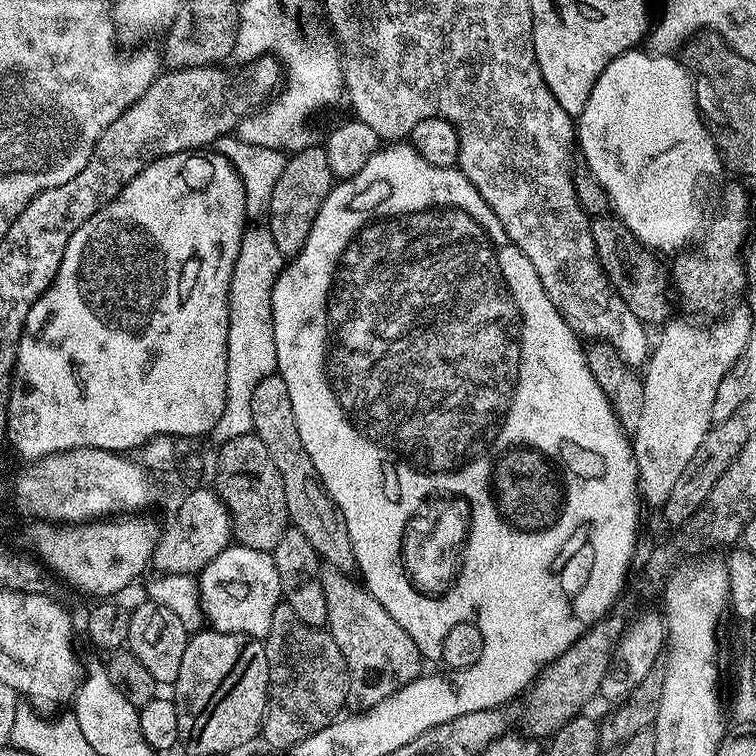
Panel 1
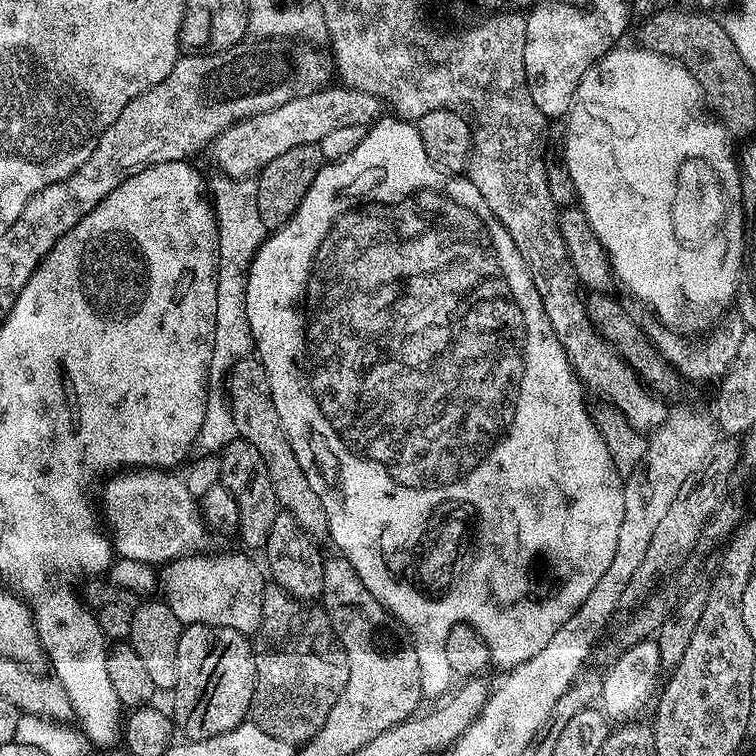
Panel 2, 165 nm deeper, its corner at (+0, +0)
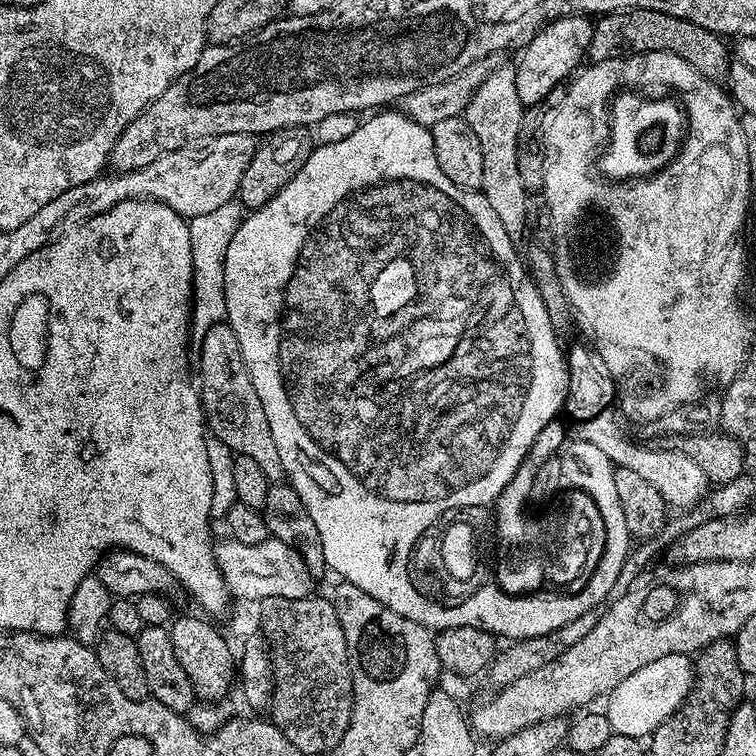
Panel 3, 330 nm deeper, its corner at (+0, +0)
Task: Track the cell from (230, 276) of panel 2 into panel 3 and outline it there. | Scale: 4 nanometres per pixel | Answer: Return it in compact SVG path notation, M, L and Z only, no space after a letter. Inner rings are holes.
M239 203L217 206L206 214L198 214L188 220L190 230L190 250L192 251L192 318L190 328L193 333L209 332L216 324L225 323L226 310L226 250L238 226L244 221L246 212Z

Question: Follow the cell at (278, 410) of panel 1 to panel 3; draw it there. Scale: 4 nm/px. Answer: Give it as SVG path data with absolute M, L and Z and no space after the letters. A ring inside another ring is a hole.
M225 322L203 333L201 340L204 341L200 344L198 391L211 435L226 442L226 446L230 446L236 456L254 458L270 482L283 481L285 475L282 458L278 458L278 446L274 446L274 434L270 434L270 422L266 422L262 398L258 398L258 390L254 390L250 370L242 358L238 334Z

